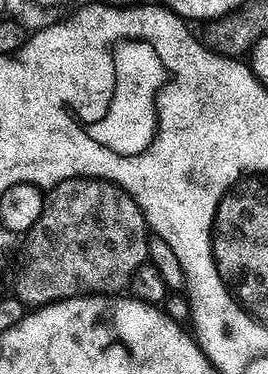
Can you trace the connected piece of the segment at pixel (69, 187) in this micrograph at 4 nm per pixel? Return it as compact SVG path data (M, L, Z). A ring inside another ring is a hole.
M75 177L64 181L61 185L51 190L52 198L44 209L44 214L37 216L27 230L28 238L24 241L24 250L20 253L20 266L16 269L16 297L24 305L29 305L29 310L35 311L44 308L45 305L57 305L60 301L69 301L75 297L87 297L89 295L120 295L124 288L131 286L136 280L136 273L143 265L149 264L150 230L148 220L144 212L138 207L135 199L122 187L118 187L109 181L99 181L96 177Z

